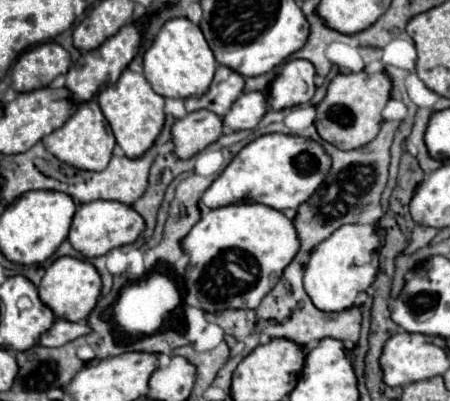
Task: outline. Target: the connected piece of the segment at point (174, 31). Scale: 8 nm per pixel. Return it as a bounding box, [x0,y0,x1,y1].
[144,19,218,101]

